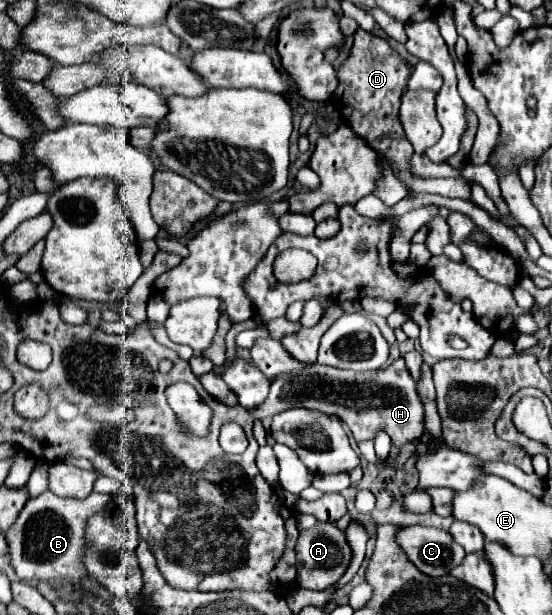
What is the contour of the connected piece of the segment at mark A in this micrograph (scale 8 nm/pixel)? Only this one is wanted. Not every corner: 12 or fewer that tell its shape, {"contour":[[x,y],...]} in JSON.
{"contour":[[335,523],[299,533],[297,585],[325,591],[351,559]]}

